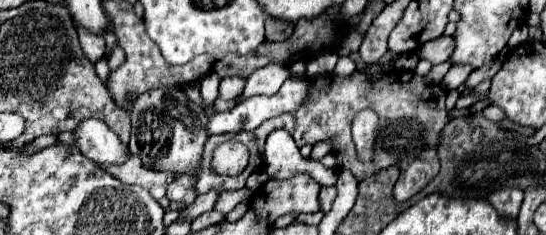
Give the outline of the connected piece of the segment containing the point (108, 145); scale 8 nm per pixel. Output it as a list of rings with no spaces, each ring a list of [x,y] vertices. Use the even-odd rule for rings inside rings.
[[[84,119],[72,133],[82,155],[90,157],[100,167],[122,163],[128,155],[128,147],[122,145],[118,135],[100,119]]]

